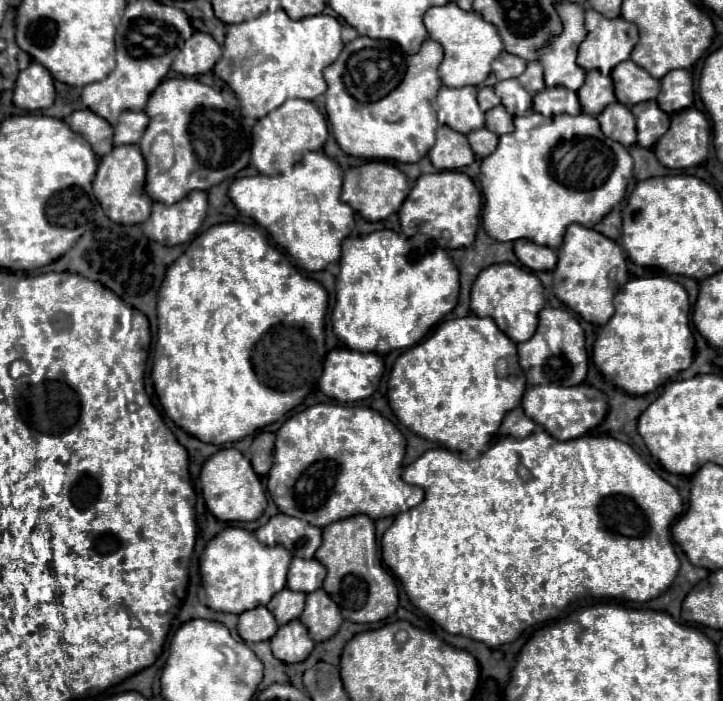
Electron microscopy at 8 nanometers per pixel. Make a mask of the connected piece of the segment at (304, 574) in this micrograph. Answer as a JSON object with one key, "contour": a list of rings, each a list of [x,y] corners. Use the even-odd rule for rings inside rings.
{"contour":[[[292,559],[288,569],[288,589],[312,593],[322,587],[326,567],[316,559]]]}

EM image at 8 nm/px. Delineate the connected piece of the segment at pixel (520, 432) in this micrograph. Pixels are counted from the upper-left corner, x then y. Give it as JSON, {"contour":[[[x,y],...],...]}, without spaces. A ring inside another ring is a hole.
{"contour":[[[516,407],[504,417],[500,425],[500,435],[512,435],[522,439],[522,437],[528,437],[534,429],[536,429],[536,423],[524,415],[522,407]]]}

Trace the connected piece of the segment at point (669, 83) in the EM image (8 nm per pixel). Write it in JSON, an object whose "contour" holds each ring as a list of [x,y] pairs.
{"contour":[[[676,69],[670,71],[662,81],[662,89],[658,95],[658,105],[662,111],[668,115],[688,109],[694,101],[694,91],[692,91],[692,77],[686,69]]]}

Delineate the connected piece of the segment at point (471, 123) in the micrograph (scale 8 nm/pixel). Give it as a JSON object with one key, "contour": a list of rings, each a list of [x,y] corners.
{"contour":[[[442,87],[436,99],[438,121],[460,133],[470,133],[484,127],[484,111],[480,111],[476,101],[476,87],[450,89]]]}

